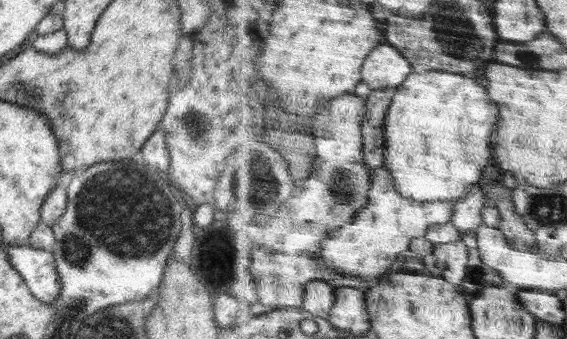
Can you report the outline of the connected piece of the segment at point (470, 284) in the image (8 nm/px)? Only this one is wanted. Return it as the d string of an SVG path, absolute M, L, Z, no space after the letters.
M476 231L463 232L461 240L470 249L470 263L466 279L463 281L463 285L470 295L475 297L493 285L505 285L505 283L508 285L509 281L506 281L497 269L489 266L482 259Z

